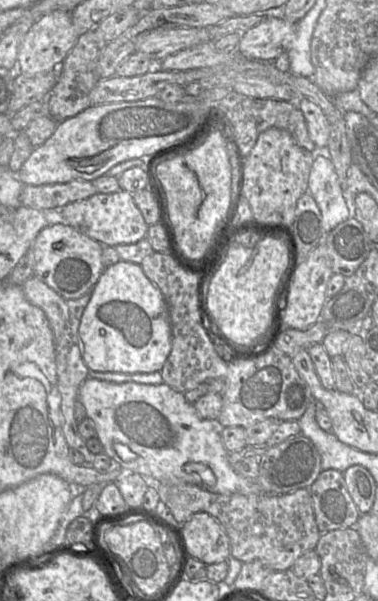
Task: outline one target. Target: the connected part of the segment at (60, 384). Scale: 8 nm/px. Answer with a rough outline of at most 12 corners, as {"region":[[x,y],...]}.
{"region":[[35,275],[22,284],[53,333],[62,430],[92,465],[74,416],[89,377],[79,325],[91,292],[66,299]]}

